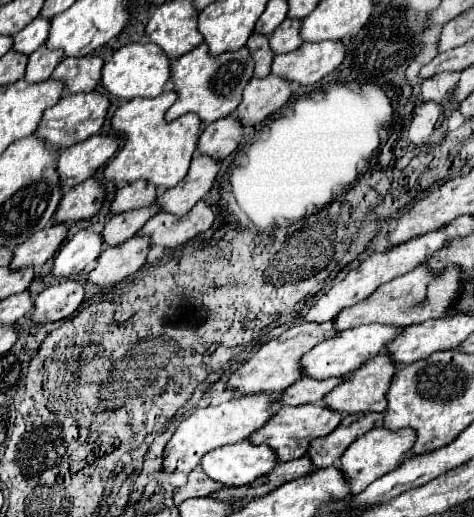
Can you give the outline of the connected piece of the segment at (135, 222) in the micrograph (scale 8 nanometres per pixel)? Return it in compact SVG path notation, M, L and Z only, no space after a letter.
M149 206L145 210L131 210L123 212L121 216L111 216L111 220L105 224L105 230L101 232L105 246L117 246L129 238L135 236L135 232L157 212L157 206Z

